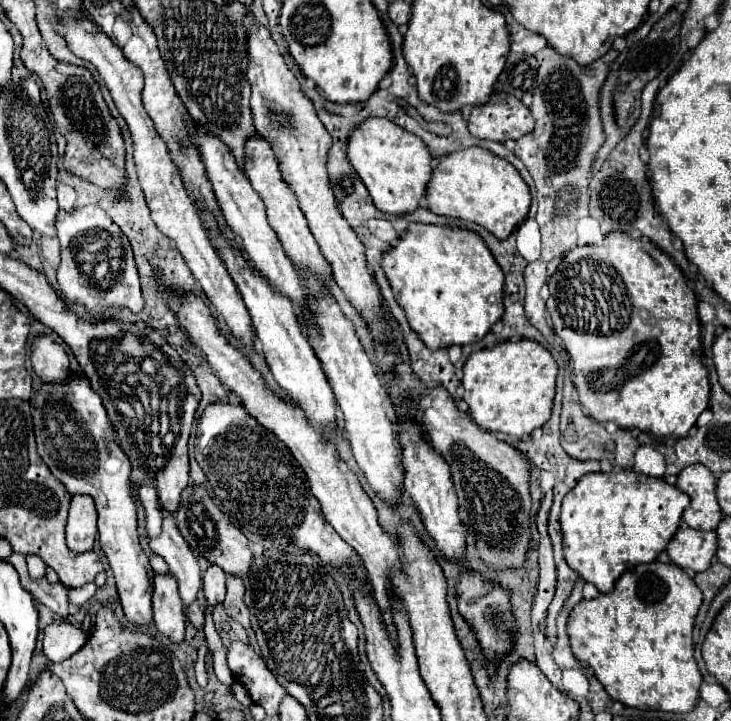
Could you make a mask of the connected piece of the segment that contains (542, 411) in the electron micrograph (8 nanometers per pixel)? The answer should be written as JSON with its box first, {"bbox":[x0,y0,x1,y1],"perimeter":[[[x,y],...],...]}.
{"bbox":[462,342,556,438],"perimeter":[[[500,342],[494,348],[470,354],[466,360],[462,378],[464,402],[480,428],[522,438],[548,422],[556,394],[556,376],[556,360],[538,342]]]}

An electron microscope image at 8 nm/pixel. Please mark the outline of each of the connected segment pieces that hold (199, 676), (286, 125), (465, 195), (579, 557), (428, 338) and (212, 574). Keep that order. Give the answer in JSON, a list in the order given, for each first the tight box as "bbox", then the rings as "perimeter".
[{"bbox":[194,639,208,688],"perimeter":[[[202,639],[201,645],[198,649],[198,660],[194,666],[195,678],[201,688],[205,688],[208,683],[208,676],[205,665],[205,655],[208,650],[206,639]]]},{"bbox":[244,10,398,350],"perimeter":[[[250,10],[244,16],[244,26],[252,28],[246,32],[246,38],[248,38],[246,80],[250,82],[250,88],[252,88],[250,108],[254,116],[254,126],[258,134],[270,142],[280,162],[282,178],[290,184],[290,188],[298,196],[298,202],[308,220],[310,232],[316,238],[324,258],[332,266],[334,280],[344,290],[346,298],[356,308],[356,312],[364,318],[372,338],[384,336],[390,342],[390,346],[398,350],[398,344],[392,340],[390,326],[382,314],[382,298],[380,298],[378,284],[374,282],[374,278],[370,276],[366,268],[364,244],[358,240],[356,232],[344,220],[328,182],[326,154],[332,146],[332,138],[328,130],[324,128],[324,124],[320,122],[320,118],[316,116],[312,100],[300,90],[296,76],[284,64],[284,58],[280,56],[278,46],[270,38],[268,28],[262,26]]]},{"bbox":[426,148,532,240],"perimeter":[[[482,148],[458,150],[440,160],[428,184],[426,200],[434,214],[480,224],[498,240],[506,240],[526,220],[532,202],[530,188],[518,170],[508,160],[498,158]]]},{"bbox":[562,470,690,592],"perimeter":[[[634,470],[620,472],[596,472],[582,476],[574,490],[570,490],[562,502],[562,536],[564,536],[564,558],[572,570],[576,570],[586,582],[594,584],[600,592],[612,592],[616,580],[630,568],[642,562],[654,562],[658,554],[668,546],[680,526],[684,508],[690,498],[664,478],[650,478]]]},{"bbox":[382,224,504,350],"perimeter":[[[410,224],[398,246],[384,254],[382,270],[410,328],[430,350],[480,342],[504,314],[504,274],[476,232]]]},{"bbox":[202,564,226,622],"perimeter":[[[212,564],[204,572],[202,580],[204,580],[202,592],[204,592],[204,600],[206,600],[206,622],[210,622],[214,606],[224,600],[224,594],[226,594],[226,574],[224,574],[222,568]]]}]

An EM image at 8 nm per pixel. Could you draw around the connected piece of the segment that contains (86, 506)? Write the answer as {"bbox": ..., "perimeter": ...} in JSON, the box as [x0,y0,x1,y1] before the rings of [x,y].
{"bbox":[66,494,96,552],"perimeter":[[[76,494],[70,500],[66,540],[74,552],[90,550],[96,536],[96,506],[86,494]]]}

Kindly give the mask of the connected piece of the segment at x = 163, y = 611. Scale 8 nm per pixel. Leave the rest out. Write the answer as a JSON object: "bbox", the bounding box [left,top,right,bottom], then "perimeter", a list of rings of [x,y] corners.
{"bbox":[152,572,186,644],"perimeter":[[[154,572],[152,588],[152,614],[158,632],[162,632],[174,644],[182,642],[186,616],[182,612],[182,600],[178,594],[178,582],[174,580],[174,574]]]}

